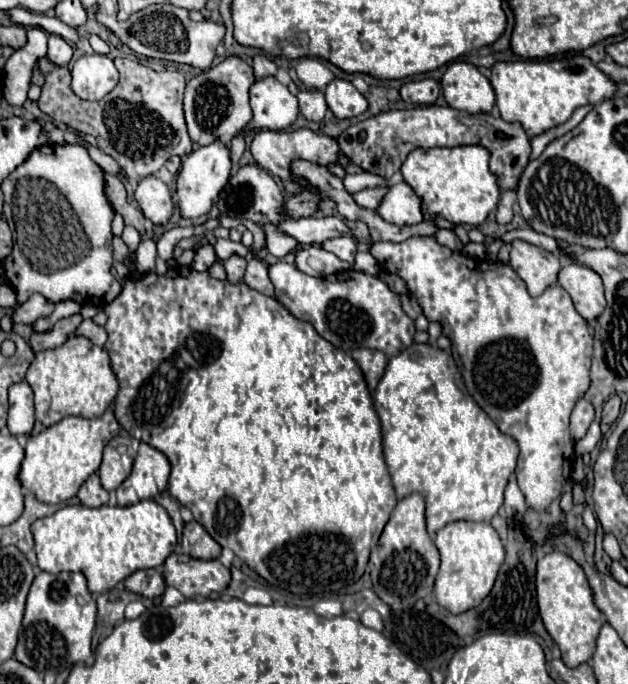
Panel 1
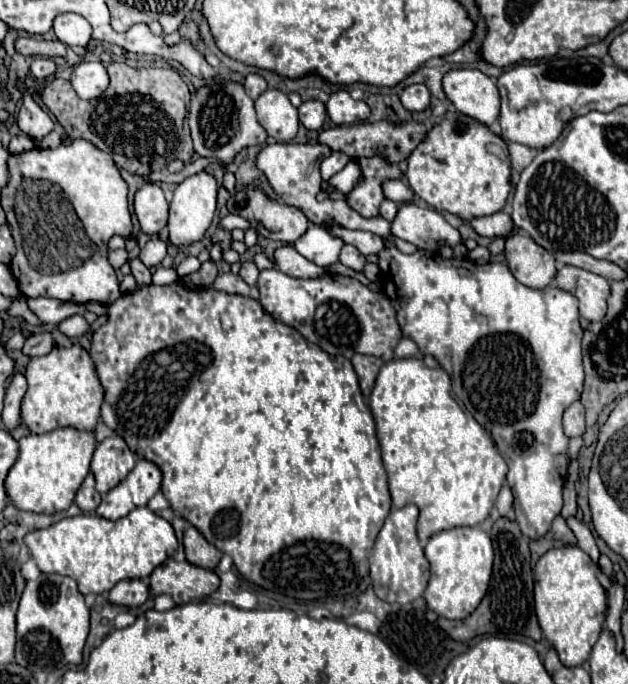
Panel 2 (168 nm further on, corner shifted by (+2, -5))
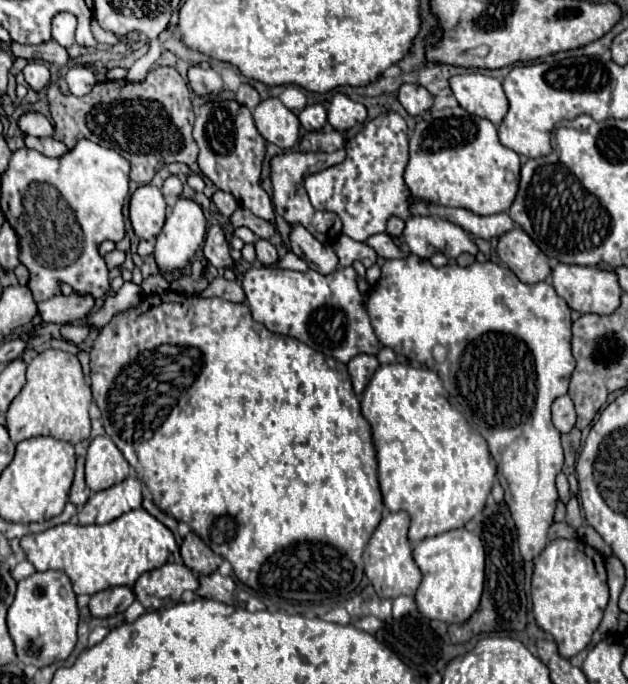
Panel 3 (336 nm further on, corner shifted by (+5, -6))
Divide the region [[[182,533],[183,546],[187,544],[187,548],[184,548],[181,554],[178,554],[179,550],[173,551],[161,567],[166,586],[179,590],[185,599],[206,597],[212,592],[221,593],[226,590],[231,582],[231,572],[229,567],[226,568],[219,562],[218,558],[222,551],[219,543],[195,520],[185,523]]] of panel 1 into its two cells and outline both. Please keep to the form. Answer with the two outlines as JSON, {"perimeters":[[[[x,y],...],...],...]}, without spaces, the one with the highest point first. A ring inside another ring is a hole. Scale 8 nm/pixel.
{"perimeters":[[[[191,520],[191,522],[185,523],[182,533],[183,546],[187,544],[184,552],[188,556],[198,560],[219,558],[222,551],[221,546],[211,538],[211,535],[207,533],[207,530],[199,522]]],[[[175,550],[169,555],[163,563],[161,569],[163,579],[167,587],[176,588],[183,594],[185,599],[193,599],[195,597],[210,596],[212,592],[223,592],[231,582],[230,568],[223,566],[219,559],[198,560],[192,556],[188,556],[186,552]]]]}

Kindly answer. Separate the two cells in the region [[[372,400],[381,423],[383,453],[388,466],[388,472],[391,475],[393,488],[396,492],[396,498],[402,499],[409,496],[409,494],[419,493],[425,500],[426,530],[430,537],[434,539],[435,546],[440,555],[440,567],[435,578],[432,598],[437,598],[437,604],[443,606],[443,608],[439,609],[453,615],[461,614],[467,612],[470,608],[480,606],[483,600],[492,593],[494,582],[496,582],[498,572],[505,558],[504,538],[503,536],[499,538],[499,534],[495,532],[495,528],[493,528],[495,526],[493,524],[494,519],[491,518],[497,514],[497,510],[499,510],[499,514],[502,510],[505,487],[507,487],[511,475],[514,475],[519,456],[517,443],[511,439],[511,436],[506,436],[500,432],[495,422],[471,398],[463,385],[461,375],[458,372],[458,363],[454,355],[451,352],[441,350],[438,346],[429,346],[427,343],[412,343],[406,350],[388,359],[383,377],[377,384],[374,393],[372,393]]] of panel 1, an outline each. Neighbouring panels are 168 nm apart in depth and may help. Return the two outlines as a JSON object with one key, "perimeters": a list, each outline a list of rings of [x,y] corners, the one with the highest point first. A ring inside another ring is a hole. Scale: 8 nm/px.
{"perimeters":[[[[412,343],[406,350],[388,359],[381,381],[377,384],[372,400],[382,431],[382,446],[388,472],[391,475],[396,498],[419,493],[426,504],[426,530],[430,537],[455,521],[473,521],[490,524],[504,504],[505,487],[514,475],[519,448],[511,436],[499,431],[497,425],[463,385],[458,363],[451,352],[427,343]]],[[[455,521],[443,526],[436,532],[434,543],[440,555],[440,567],[435,578],[432,598],[437,598],[437,604],[443,606],[439,608],[453,615],[467,612],[470,608],[475,608],[482,604],[485,598],[492,593],[494,582],[500,567],[504,562],[505,549],[504,538],[495,532],[495,524],[485,524],[484,522]]]]}

